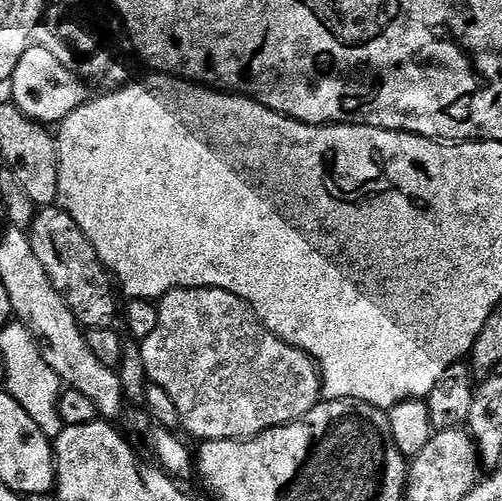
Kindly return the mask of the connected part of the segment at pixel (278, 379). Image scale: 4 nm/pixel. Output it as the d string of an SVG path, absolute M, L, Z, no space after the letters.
M174 288L164 294L158 301L158 305L159 321L157 326L153 330L153 334L149 334L141 341L147 379L152 385L160 384L164 388L162 391L165 396L172 400L179 412L179 420L182 426L184 424L193 435L199 436L200 441L231 440L255 436L258 432L264 432L269 428L275 428L281 424L291 424L292 421L299 420L315 404L320 403L323 396L323 382L319 375L318 364L312 360L308 352L304 352L302 348L295 348L288 340L284 340L278 332L268 327L264 317L237 294L221 288Z

